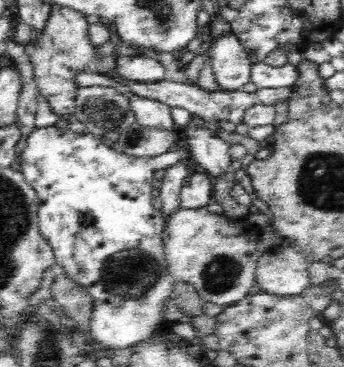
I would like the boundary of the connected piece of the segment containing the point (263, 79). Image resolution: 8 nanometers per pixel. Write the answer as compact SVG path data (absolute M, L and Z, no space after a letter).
M263 61L251 63L250 66L251 82L255 83L257 89L287 87L297 79L295 65L289 63L275 67Z

